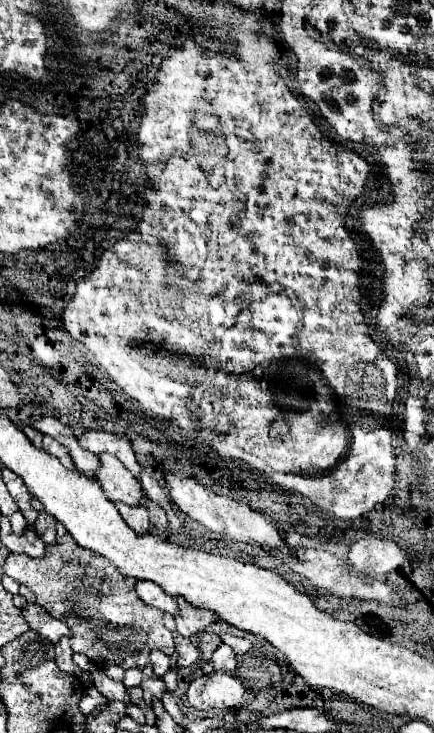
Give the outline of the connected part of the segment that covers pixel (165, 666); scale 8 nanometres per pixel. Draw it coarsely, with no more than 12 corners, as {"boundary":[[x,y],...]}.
{"boundary":[[158,651],[150,653],[156,677],[170,669],[170,657]]}

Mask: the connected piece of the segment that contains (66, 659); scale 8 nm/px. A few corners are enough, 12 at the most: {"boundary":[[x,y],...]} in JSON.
{"boundary":[[70,639],[56,645],[56,665],[62,671],[80,675],[72,663]]}

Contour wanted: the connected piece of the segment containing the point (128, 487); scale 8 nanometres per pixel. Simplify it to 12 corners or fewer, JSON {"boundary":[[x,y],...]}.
{"boundary":[[110,453],[98,459],[96,479],[114,503],[140,505],[136,477]]}

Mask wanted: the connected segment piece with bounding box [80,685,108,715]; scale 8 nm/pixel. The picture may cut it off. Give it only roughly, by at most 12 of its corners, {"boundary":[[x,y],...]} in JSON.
{"boundary":[[90,685],[80,701],[84,715],[90,715],[98,705],[108,703],[94,685]]}

